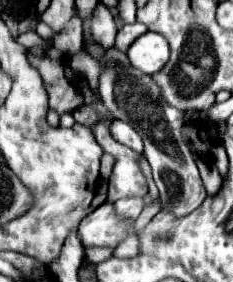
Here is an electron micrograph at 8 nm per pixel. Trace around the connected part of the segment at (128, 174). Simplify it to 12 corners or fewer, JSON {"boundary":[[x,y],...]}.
{"boundary":[[109,120],[91,128],[117,158],[109,178],[107,202],[145,196],[147,180],[137,162],[141,155],[109,134]]}

